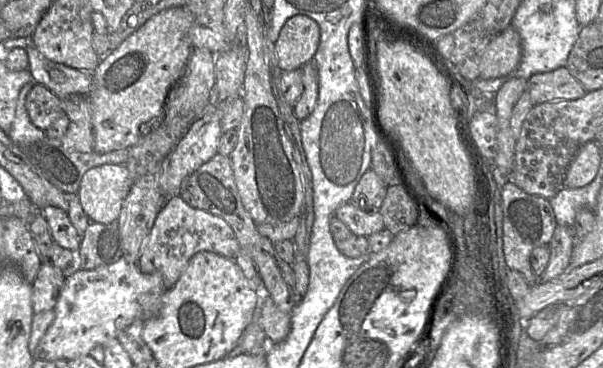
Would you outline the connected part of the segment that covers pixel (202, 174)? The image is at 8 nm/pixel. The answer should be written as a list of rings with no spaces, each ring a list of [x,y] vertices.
[[[220,153],[215,154],[183,181],[179,196],[188,205],[219,216],[230,225],[240,248],[256,265],[264,291],[281,311],[290,315],[301,299],[296,289],[293,267],[281,259],[275,251],[274,244],[258,232],[238,193],[230,158]]]

